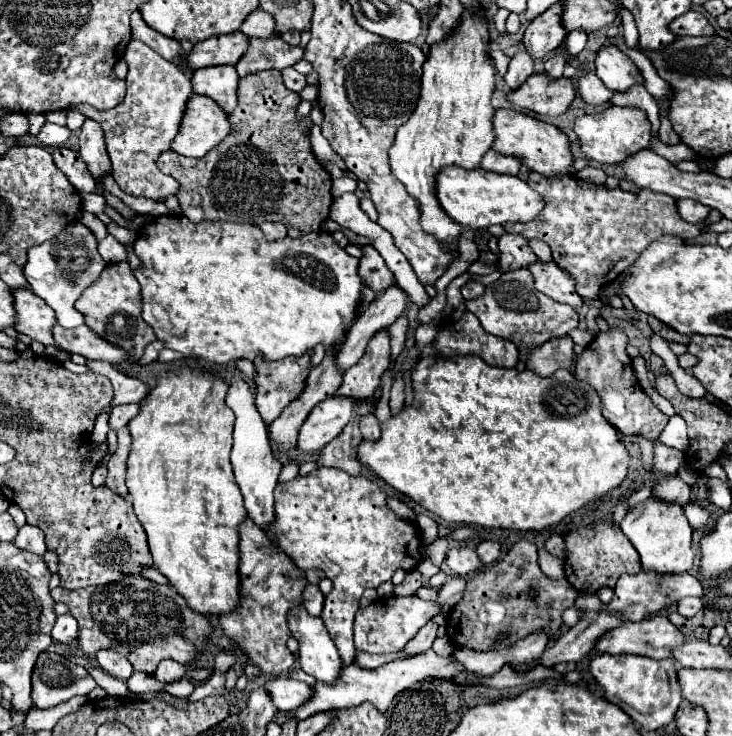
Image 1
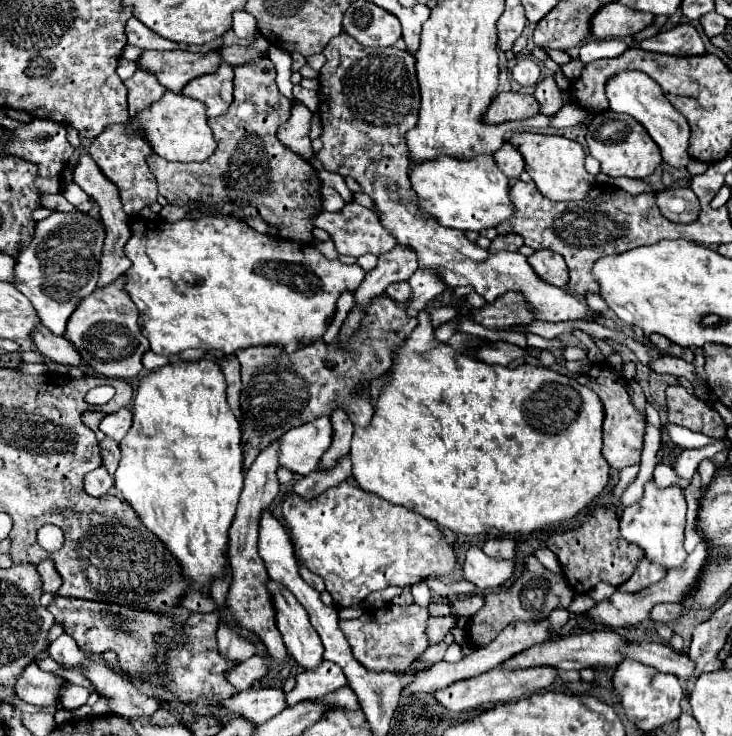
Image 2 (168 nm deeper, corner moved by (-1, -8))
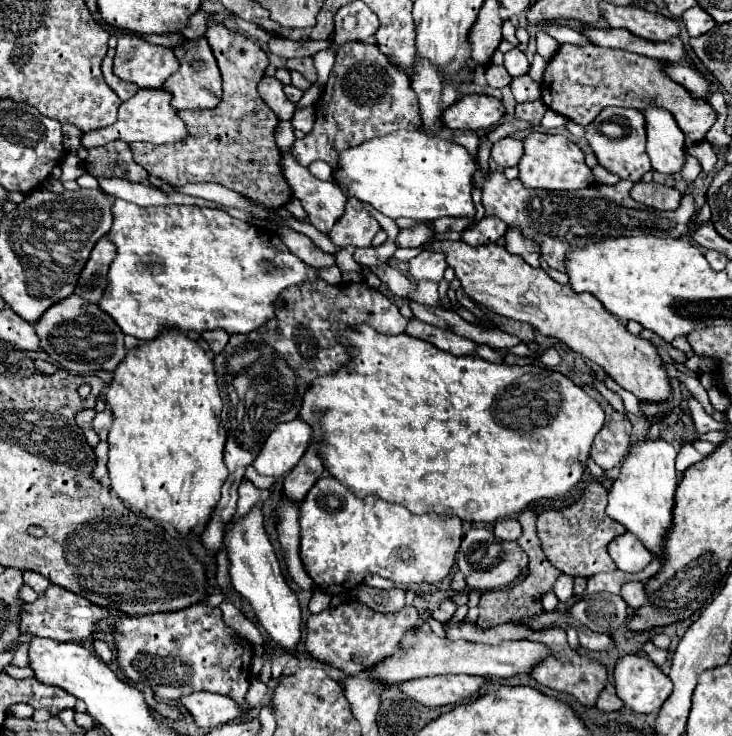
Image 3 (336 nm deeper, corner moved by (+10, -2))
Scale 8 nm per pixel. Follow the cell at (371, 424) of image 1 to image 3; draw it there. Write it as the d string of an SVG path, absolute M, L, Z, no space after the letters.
M326 281L300 283L300 287L288 287L288 291L284 291L284 295L280 295L280 299L284 299L284 303L288 303L288 307L280 307L280 311L276 311L276 319L270 319L266 323L266 327L258 327L256 331L252 331L252 335L230 335L230 341L226 343L224 351L214 357L214 369L216 369L216 377L218 377L220 397L224 403L222 413L220 413L222 425L226 429L224 463L230 473L228 473L226 483L222 485L222 497L216 503L216 515L212 517L212 521L206 525L206 529L202 533L204 547L210 553L216 553L222 547L224 525L236 513L238 485L244 477L244 471L256 459L264 441L274 431L276 423L286 423L286 421L292 421L298 417L302 397L308 391L314 373L324 375L324 373L330 373L332 369L338 369L340 365L348 363L346 349L340 343L336 343L336 339L334 339L336 331L346 329L348 325L366 321L372 327L380 325L380 333L394 333L394 329L396 329L396 333L404 333L404 329L410 321L400 315L398 307L386 295L370 289L364 281L362 283L340 283L340 285L330 285Z

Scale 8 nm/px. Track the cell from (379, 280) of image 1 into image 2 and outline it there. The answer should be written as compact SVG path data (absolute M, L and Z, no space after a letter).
M399 281L399 283L391 283L387 289L385 289L385 295L395 299L397 303L403 303L407 301L407 297L411 295L411 287L407 281Z

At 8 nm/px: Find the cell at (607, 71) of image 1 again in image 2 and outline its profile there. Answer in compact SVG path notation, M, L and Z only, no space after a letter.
M623 71L617 73L615 77L611 77L611 81L607 81L607 99L609 99L609 109L615 113L627 113L631 117L635 117L635 121L639 121L649 135L653 137L653 141L659 145L663 159L673 165L673 167L687 167L691 157L687 153L687 145L689 145L689 125L683 119L681 113L677 113L673 109L673 105L665 99L661 87L647 77L643 71Z

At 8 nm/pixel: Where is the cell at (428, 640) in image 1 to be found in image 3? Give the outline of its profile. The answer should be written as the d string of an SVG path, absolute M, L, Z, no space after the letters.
M444 599L444 601L440 603L440 607L432 613L432 617L434 617L436 621L440 621L440 623L446 623L446 621L452 619L454 611L456 611L456 605L452 603L452 599Z

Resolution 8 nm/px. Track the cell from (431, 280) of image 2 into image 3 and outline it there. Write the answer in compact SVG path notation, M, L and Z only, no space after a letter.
M422 251L418 257L410 261L410 273L414 279L428 279L428 281L442 281L446 271L446 259L440 251Z

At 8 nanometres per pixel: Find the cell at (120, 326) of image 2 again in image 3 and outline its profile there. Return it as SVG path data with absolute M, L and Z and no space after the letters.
M70 295L68 299L56 303L56 307L50 307L40 317L40 323L34 323L34 329L40 337L42 351L46 351L58 367L76 375L92 375L102 369L114 371L126 355L124 333L114 319L78 295Z

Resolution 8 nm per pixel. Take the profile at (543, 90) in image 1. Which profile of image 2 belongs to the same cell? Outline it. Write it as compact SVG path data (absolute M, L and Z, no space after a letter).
M499 93L485 113L487 123L503 123L503 121L517 121L529 119L539 115L539 105L535 105L535 97L527 93Z

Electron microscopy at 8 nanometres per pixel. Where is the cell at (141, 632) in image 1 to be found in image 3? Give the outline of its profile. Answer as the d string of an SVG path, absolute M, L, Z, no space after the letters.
M50 585L44 597L38 597L34 603L24 603L20 613L20 633L32 633L36 637L50 637L56 641L84 641L94 633L98 621L108 619L110 611L102 609L84 597L66 591L64 587Z

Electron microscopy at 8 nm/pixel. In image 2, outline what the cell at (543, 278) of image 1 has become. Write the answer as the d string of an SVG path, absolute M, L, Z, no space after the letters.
M541 249L541 251L535 251L535 255L529 257L529 265L533 267L533 271L543 281L557 285L557 287L563 287L563 289L567 287L569 273L567 273L567 265L565 265L561 255L547 251L547 249Z

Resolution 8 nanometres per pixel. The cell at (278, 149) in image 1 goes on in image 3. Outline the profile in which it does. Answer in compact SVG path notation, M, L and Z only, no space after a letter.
M208 21L206 23L206 33L204 37L208 39L214 57L218 61L218 67L222 71L222 79L224 79L224 95L222 101L208 111L178 111L180 119L186 123L188 127L188 139L182 139L180 143L172 143L172 145L150 145L150 143L130 143L132 155L136 159L136 163L140 167L144 167L150 175L162 179L164 183L170 185L186 185L186 183L204 183L204 181L214 181L220 183L248 199L254 199L266 207L278 209L282 205L286 205L290 201L290 187L282 175L280 169L280 149L274 141L274 131L278 127L278 117L274 115L274 111L260 99L256 87L260 83L260 79L264 77L264 69L268 67L268 55L260 49L258 43L254 43L252 39L244 37L238 31L230 31L228 27L224 27L224 23L214 23Z

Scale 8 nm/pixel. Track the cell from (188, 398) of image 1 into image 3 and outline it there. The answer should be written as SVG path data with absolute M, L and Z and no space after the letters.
M164 331L164 335L158 335L152 343L140 343L126 353L114 369L114 377L106 389L106 403L114 413L114 423L108 433L110 489L130 509L162 525L172 525L180 533L204 527L212 517L214 505L220 499L220 487L228 475L222 461L226 431L218 419L222 399L218 395L212 359L184 333Z

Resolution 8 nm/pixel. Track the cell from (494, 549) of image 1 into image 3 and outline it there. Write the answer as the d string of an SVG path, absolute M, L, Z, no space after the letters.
M500 519L500 521L496 521L496 525L494 525L494 535L496 535L498 539L514 541L514 539L520 537L520 533L522 533L522 527L520 527L520 523L518 523L516 519Z

